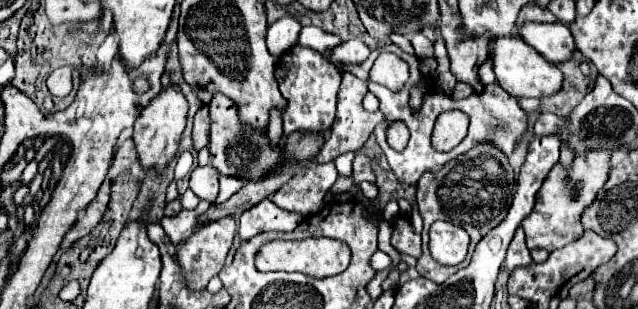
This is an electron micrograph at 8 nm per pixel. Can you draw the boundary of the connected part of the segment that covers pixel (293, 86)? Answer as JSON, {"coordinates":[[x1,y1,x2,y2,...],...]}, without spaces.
{"coordinates":[[295,46,293,50,285,52,279,58,277,68,275,68,275,76,279,82,281,94,289,102,289,106,283,114,285,136,289,136,293,132,315,132,315,134,327,132,335,120,337,90,341,84,339,70,323,56,317,56,317,52,313,52,313,48]]}

